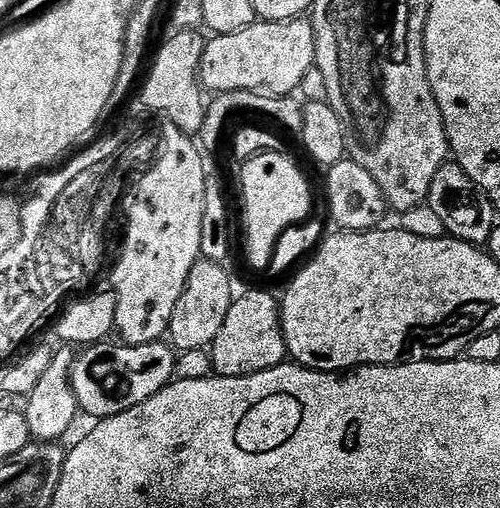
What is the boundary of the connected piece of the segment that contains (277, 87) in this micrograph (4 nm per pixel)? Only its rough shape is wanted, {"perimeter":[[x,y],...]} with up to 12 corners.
{"perimeter":[[310,20],[261,21],[204,44],[212,94],[294,94],[315,63]]}

